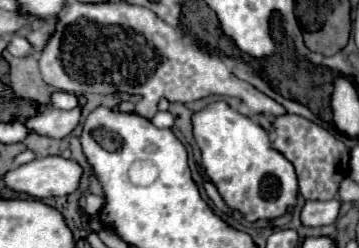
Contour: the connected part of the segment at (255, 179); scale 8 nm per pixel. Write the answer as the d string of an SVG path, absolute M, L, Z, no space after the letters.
M225 102L193 114L193 136L201 148L201 164L217 186L225 204L239 210L247 222L273 220L297 206L297 176L293 164L273 150L267 132L249 116L231 110Z

